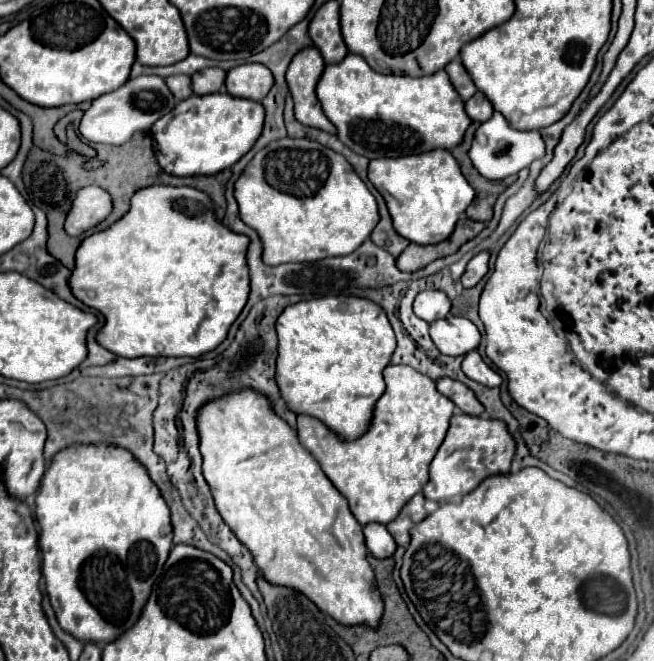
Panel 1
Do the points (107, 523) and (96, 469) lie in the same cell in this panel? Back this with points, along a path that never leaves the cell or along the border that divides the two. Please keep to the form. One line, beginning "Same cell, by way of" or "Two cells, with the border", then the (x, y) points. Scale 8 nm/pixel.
Same cell, by way of (106, 520), (107, 494)

